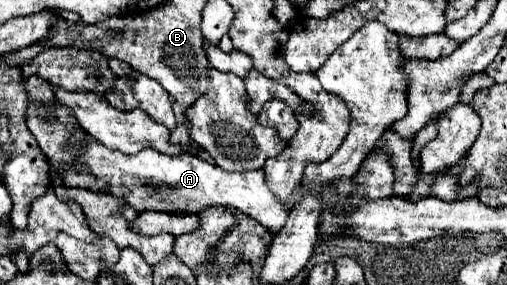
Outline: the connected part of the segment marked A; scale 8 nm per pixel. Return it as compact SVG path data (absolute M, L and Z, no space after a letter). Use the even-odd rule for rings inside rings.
M87 133L85 139L65 145L65 151L71 153L75 161L61 173L65 187L81 187L113 195L123 199L139 213L147 209L163 213L197 213L205 207L231 207L251 215L273 233L279 233L279 229L285 225L289 209L301 199L301 191L295 189L291 201L279 203L269 193L263 171L223 171L203 157L191 153L165 155L157 149L145 147L135 155L125 155L121 151L107 149Z

